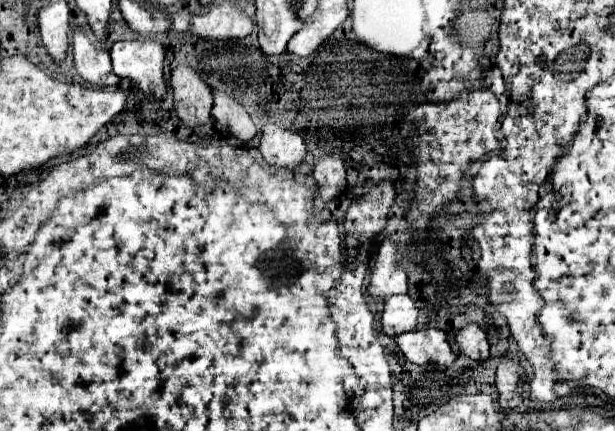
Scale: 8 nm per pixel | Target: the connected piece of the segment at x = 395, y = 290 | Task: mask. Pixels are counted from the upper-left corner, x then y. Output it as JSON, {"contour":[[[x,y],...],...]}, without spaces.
{"contour":[[[384,240],[380,244],[378,258],[368,284],[368,294],[374,296],[376,300],[386,300],[394,294],[408,294],[406,272],[398,268],[396,254],[398,254],[398,248],[394,242]]]}

